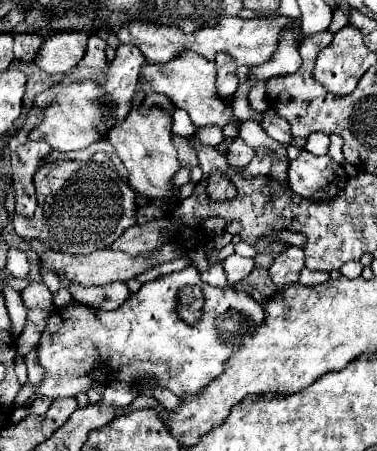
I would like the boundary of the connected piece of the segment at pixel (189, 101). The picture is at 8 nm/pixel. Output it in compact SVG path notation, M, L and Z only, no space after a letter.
M185 51L179 57L171 59L171 63L143 65L141 79L151 85L153 93L167 95L177 109L187 111L195 127L205 127L205 125L225 127L229 121L235 121L235 117L233 117L233 109L229 101L219 99L215 93L215 69L213 67L215 67L213 61L207 61L193 51Z

